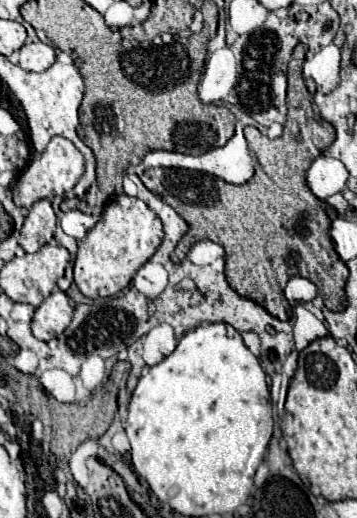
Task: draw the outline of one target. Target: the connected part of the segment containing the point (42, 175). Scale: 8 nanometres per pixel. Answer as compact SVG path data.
M54 136L48 148L42 153L34 152L28 166L20 173L17 179L19 196L24 208L30 208L34 202L46 198L52 200L54 196L62 196L74 188L74 184L84 174L84 158L80 150L66 138Z

